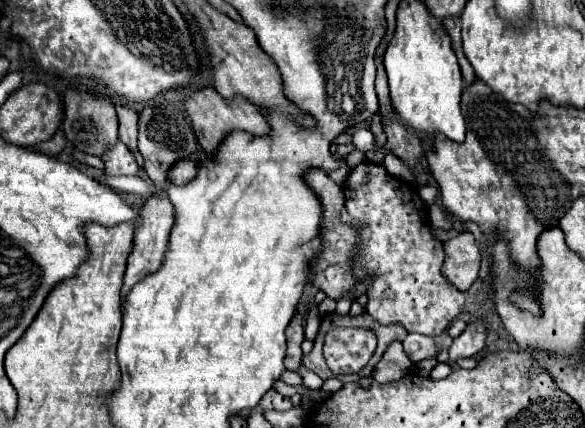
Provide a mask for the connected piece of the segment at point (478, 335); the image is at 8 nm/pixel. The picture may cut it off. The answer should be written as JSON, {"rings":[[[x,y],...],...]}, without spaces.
{"rings":[[[473,322],[465,328],[465,332],[461,336],[457,336],[449,348],[449,364],[457,366],[459,358],[471,358],[477,352],[481,352],[481,348],[485,348],[485,326],[483,322]]]}

